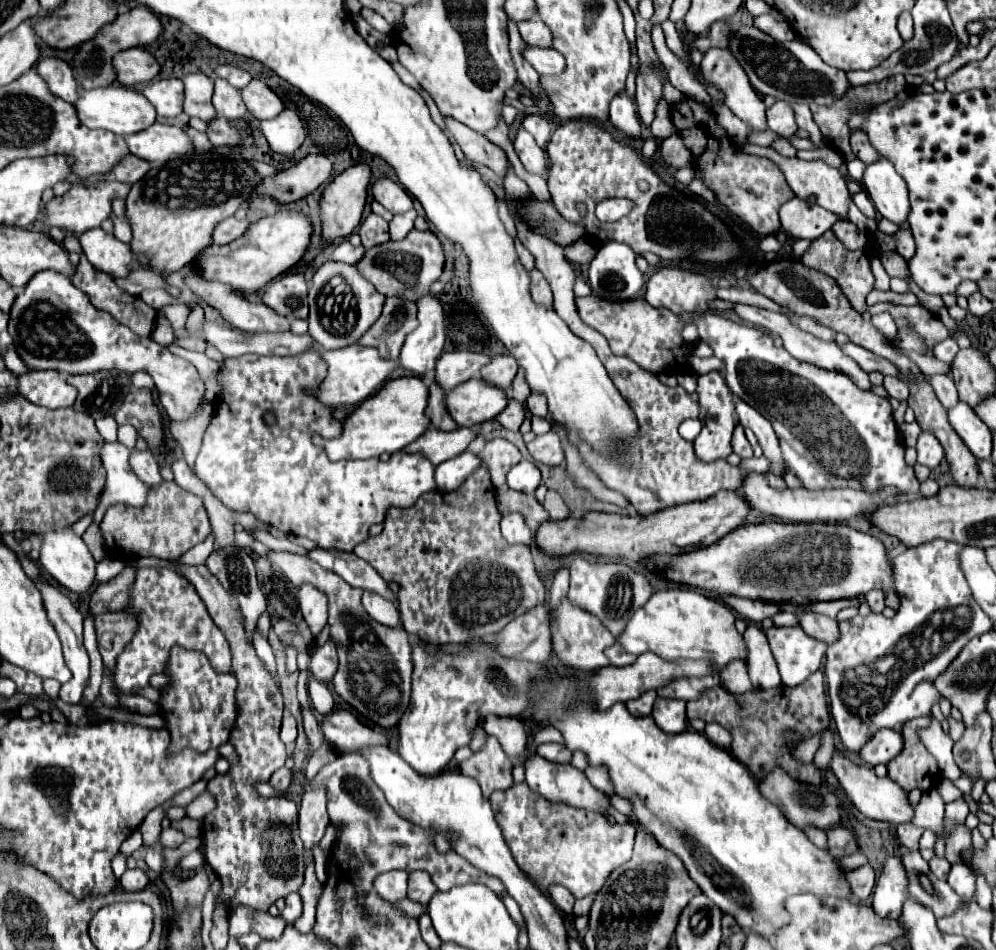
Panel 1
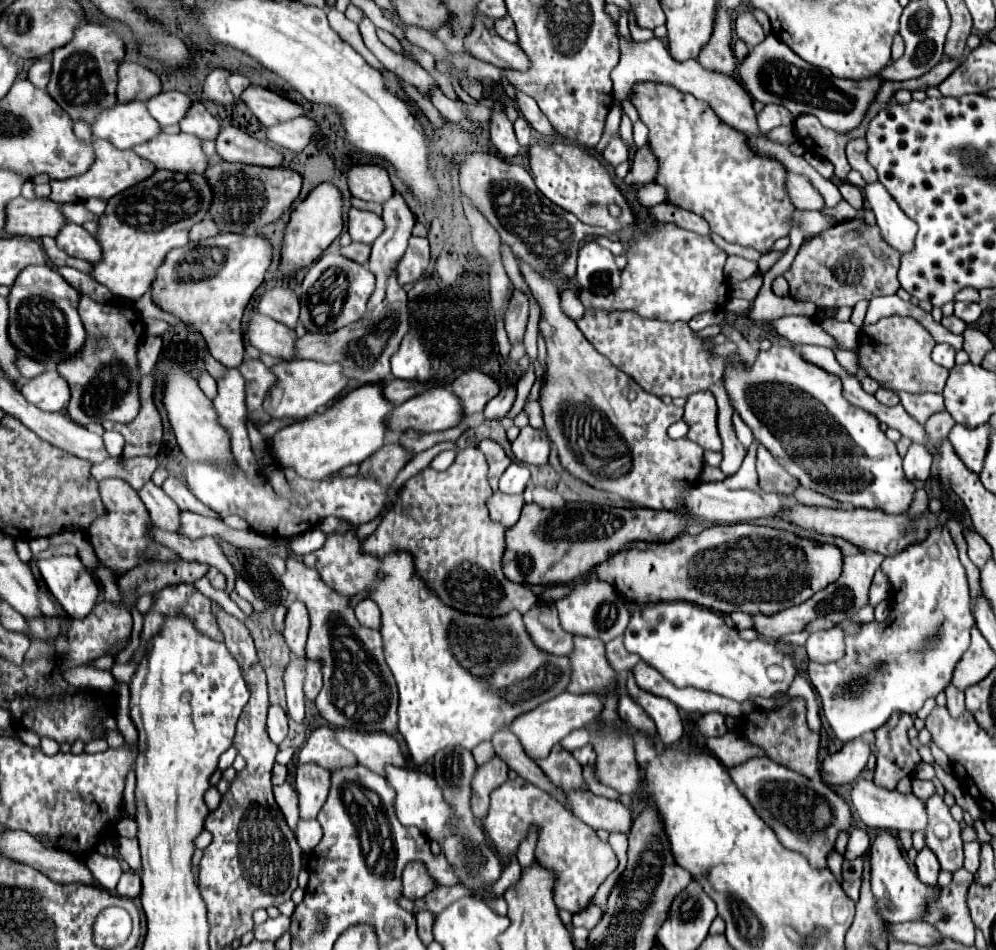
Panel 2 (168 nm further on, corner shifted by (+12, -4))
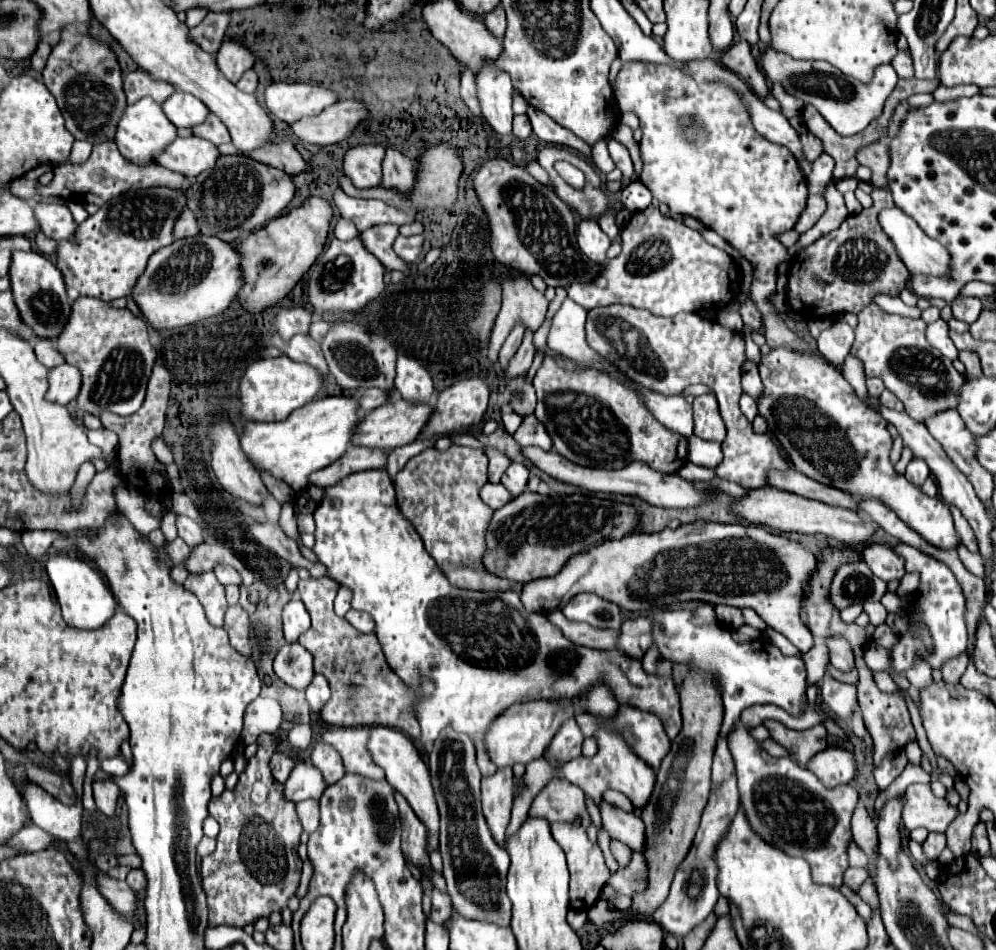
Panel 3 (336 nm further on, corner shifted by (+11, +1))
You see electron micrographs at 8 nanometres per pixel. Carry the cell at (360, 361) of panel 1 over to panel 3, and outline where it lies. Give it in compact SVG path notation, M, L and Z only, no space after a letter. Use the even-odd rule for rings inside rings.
M289 357L261 359L249 365L245 375L241 377L239 411L241 411L241 417L249 421L283 421L291 411L309 403L321 387L323 387L323 379L319 371L305 363L295 363Z

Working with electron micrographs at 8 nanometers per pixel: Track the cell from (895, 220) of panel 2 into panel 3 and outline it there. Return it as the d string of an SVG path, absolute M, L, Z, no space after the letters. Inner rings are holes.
M885 209L879 215L879 223L883 227L883 231L889 235L889 239L895 243L901 261L907 265L907 269L911 273L919 273L919 275L949 275L949 267L951 267L951 259L949 259L949 251L945 251L945 247L941 247L935 239L929 239L929 235L925 235L921 231L921 227L909 217L905 215L901 209Z

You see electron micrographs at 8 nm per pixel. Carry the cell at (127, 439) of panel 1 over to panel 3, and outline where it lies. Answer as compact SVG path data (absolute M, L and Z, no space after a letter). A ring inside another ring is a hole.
M97 429L97 431L89 431L87 433L89 441L93 445L99 445L101 451L105 451L105 457L109 455L115 455L115 449L117 449L117 435L111 433L109 429Z

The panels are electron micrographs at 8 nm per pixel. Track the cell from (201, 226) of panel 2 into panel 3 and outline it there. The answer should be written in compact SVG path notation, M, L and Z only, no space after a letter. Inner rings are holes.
M185 209L185 213L181 213L177 217L177 223L173 225L173 237L183 239L183 237L193 237L197 233L199 233L199 229L197 229L195 215L193 215L191 209Z

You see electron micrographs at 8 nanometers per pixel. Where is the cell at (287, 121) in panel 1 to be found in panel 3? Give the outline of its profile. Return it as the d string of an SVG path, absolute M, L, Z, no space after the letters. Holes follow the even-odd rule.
M345 99L327 107L321 115L305 117L293 123L291 129L299 139L325 147L347 139L361 119L365 119L365 103Z

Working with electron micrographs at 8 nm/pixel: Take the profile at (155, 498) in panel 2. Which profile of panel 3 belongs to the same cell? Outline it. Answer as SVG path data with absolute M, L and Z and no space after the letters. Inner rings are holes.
M177 515L177 529L179 529L179 537L189 545L189 547L197 547L197 543L203 543L203 529L189 517L185 515Z

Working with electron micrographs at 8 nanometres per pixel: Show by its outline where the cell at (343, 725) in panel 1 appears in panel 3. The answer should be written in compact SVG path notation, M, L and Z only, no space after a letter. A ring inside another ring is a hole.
M373 727L371 729L371 739L369 739L369 751L373 753L373 761L379 767L383 767L383 771L387 775L387 783L393 789L401 791L401 795L409 801L409 805L413 807L413 811L417 813L417 817L427 827L427 831L429 831L429 847L427 847L427 853L435 851L437 845L439 845L439 811L437 811L437 803L435 803L431 779L429 779L429 769L423 763L423 759L419 757L415 745L411 743L409 737L405 737L397 729Z

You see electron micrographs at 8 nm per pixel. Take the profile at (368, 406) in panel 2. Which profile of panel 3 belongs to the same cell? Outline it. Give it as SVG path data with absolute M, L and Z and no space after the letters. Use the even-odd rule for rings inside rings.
M325 397L299 407L285 421L245 421L239 437L243 453L255 469L269 471L275 479L289 483L295 491L303 491L307 489L307 477L313 471L331 465L351 447L351 437L361 421L357 407L357 399L353 397Z

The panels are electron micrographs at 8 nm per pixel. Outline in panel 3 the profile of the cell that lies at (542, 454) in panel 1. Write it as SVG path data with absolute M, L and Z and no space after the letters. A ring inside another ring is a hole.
M527 415L521 423L521 427L515 431L513 439L519 443L519 445L537 445L545 451L549 451L553 447L551 443L551 437L547 435L545 427L541 425L541 421L535 417L535 415Z

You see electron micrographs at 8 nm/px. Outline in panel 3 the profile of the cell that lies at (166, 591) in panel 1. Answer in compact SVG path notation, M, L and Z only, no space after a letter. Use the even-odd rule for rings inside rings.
M199 573L199 575L189 575L185 581L185 587L197 595L197 599L201 601L207 619L221 627L223 625L223 615L227 609L227 601L225 601L225 587L217 581L217 577L213 573Z

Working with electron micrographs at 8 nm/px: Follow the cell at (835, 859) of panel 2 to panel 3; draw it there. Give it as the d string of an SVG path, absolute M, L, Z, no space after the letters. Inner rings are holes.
M845 884L841 885L839 891L841 891L841 893L845 895L847 899L849 899L849 901L855 907L857 913L859 913L859 915L865 920L865 922L868 923L872 914L871 907L867 903L865 903L855 892L853 892L852 889L849 889L849 887L847 887Z

